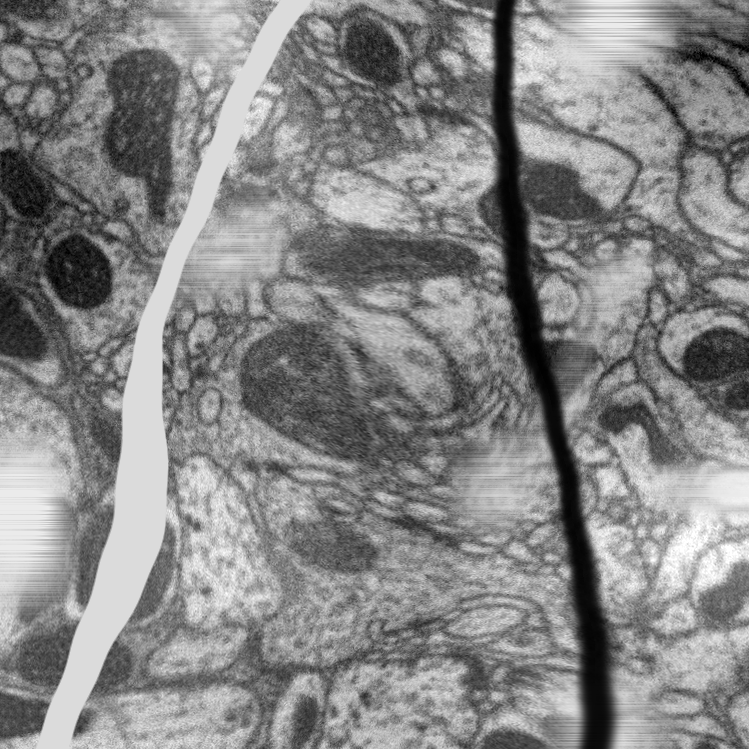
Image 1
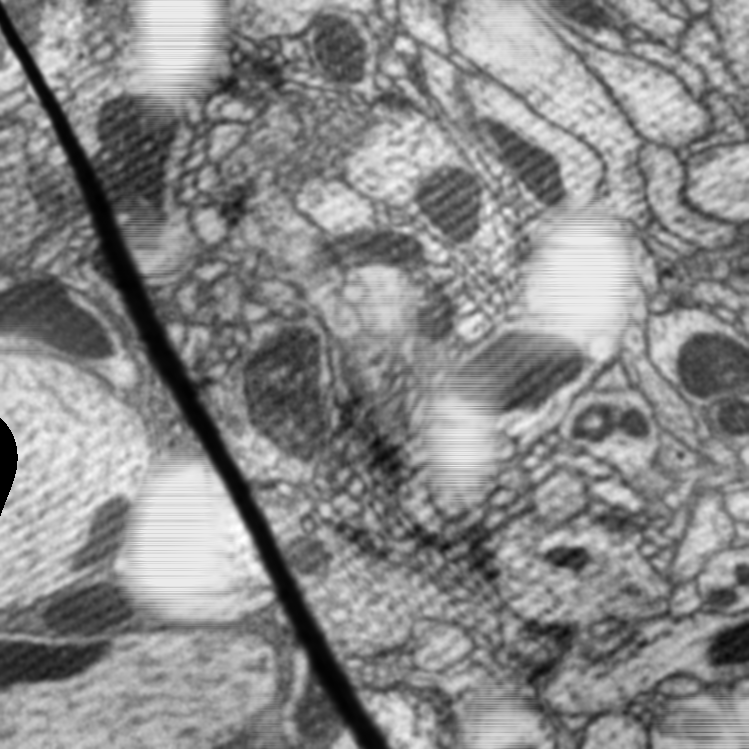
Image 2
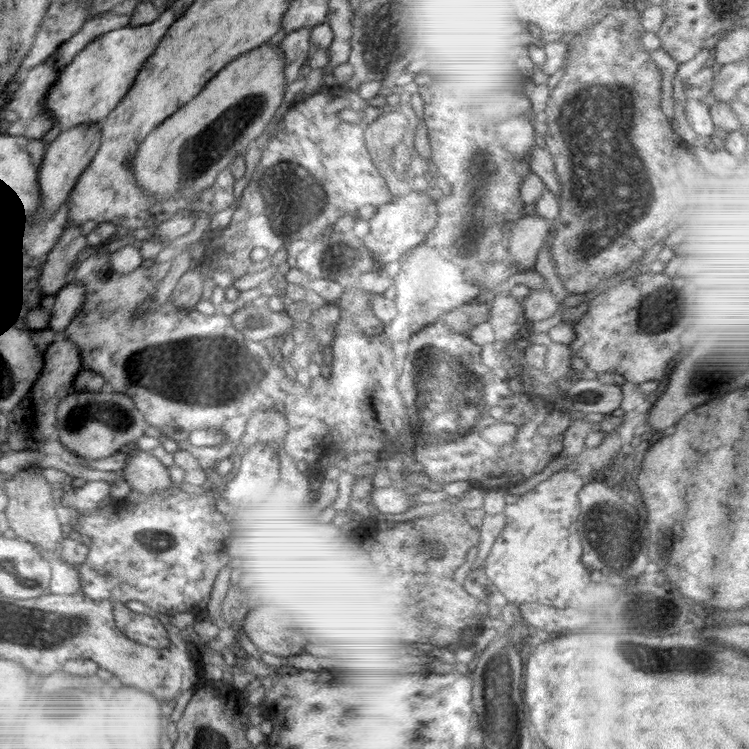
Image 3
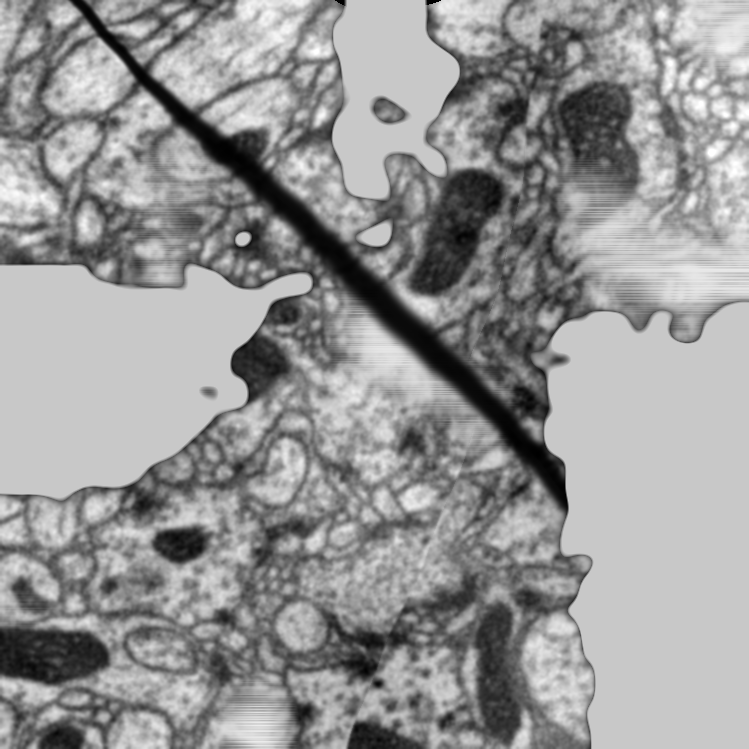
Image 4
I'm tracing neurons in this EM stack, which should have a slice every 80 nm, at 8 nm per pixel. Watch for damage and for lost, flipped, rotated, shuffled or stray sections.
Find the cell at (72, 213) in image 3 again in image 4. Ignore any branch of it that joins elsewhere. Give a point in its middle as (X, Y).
(239, 41)

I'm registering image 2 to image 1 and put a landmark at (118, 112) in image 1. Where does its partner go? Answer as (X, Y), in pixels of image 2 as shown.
(107, 153)

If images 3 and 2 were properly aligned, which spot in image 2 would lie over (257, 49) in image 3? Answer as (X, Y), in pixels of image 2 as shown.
(468, 65)

